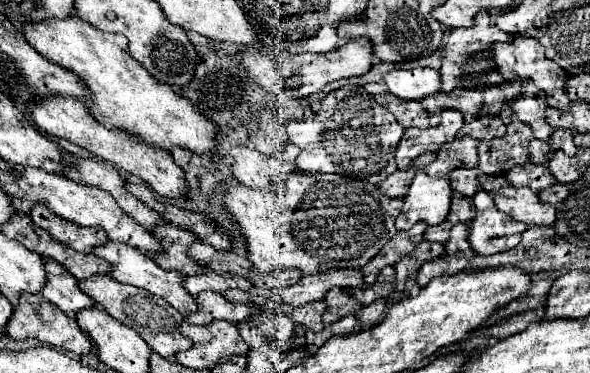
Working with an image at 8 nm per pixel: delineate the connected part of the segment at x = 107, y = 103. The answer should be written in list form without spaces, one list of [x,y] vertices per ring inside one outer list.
[[[78,16],[22,24],[18,30],[44,58],[74,72],[84,82],[90,92],[86,108],[100,124],[126,130],[142,138],[146,144],[160,146],[164,150],[180,146],[206,154],[216,148],[214,124],[206,120],[190,100],[150,76],[150,72],[146,72],[142,64],[128,54],[128,40],[122,34],[102,32]]]

